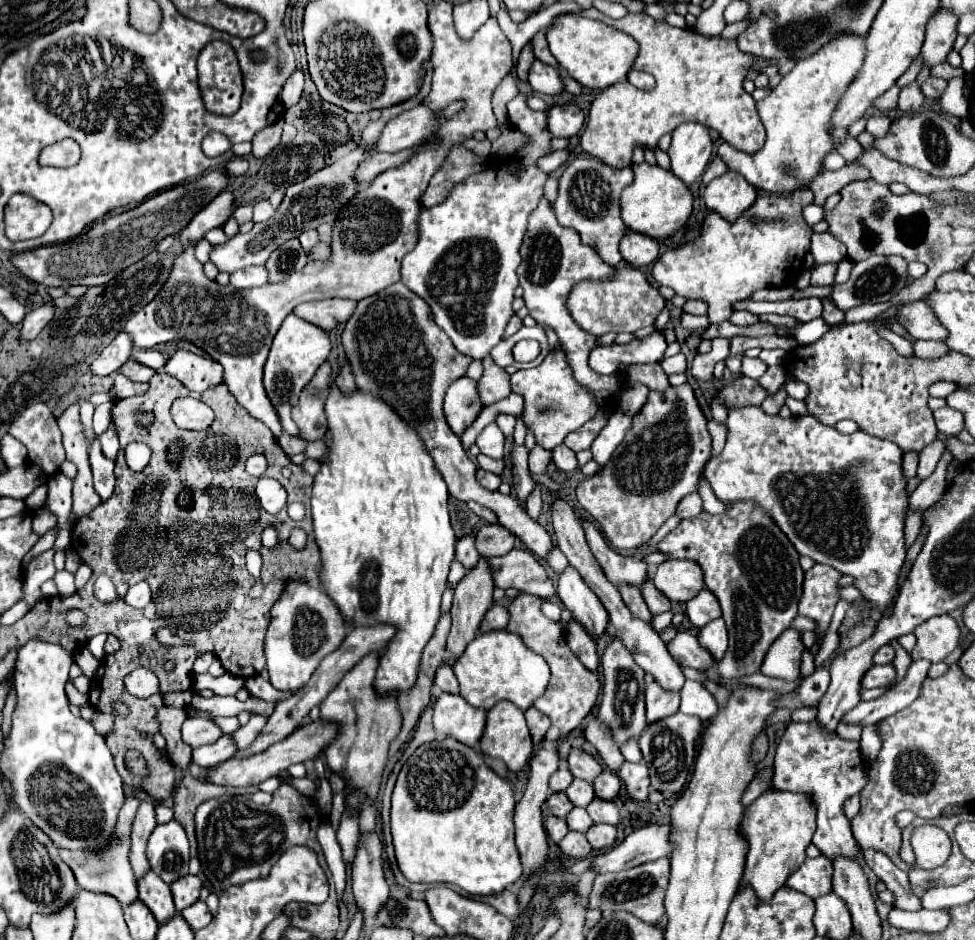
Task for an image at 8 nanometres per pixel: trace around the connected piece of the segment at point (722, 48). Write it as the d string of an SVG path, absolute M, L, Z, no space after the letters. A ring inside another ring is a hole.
M592 7L580 15L598 19L634 37L640 51L632 67L656 77L656 87L652 91L640 91L622 80L598 93L580 137L580 145L588 155L598 157L610 167L626 167L630 165L634 145L654 149L664 133L672 133L684 121L700 121L702 125L716 129L726 143L744 153L756 153L764 145L766 135L754 99L742 89L744 77L754 71L760 57L740 53L736 39L704 37L692 29L678 29L654 21L646 13L610 19Z

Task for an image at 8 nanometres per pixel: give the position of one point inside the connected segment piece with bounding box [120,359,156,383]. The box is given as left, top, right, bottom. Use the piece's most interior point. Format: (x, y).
(136, 371)

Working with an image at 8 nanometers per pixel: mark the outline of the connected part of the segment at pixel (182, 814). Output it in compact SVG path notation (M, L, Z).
M186 775L178 783L178 789L174 793L174 821L180 821L180 825L184 825L184 829L186 829L192 859L196 859L198 856L194 822L194 813L196 813L198 805L212 799L212 797L220 797L226 791L230 791L230 789L224 789L224 787L218 787L218 785L208 785L204 781L196 781L190 775Z

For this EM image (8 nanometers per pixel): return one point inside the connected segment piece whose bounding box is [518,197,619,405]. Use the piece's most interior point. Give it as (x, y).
(553, 258)

